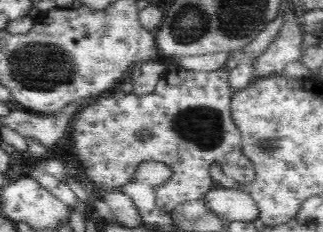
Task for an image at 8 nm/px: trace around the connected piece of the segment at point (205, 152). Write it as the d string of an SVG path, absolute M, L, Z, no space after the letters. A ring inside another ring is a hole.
M176 63L173 64L170 68L166 69L166 72L159 79L155 90L155 92L152 92L151 94L143 97L137 97L137 95L134 95L133 93L125 94L123 97L117 97L115 95L113 97L105 98L96 97L95 99L97 99L97 101L95 101L95 103L88 102L87 105L91 105L91 107L87 107L87 105L85 105L85 109L81 109L81 111L79 111L79 115L75 117L75 121L73 121L73 131L71 131L70 136L71 141L73 141L73 160L76 161L78 171L80 171L81 176L83 177L84 186L88 188L89 192L94 192L95 194L93 206L95 206L95 203L97 203L97 201L102 201L100 196L98 196L97 194L98 192L102 190L118 189L121 184L124 184L132 176L135 166L139 162L148 159L162 161L163 163L166 163L172 170L172 174L169 176L169 179L166 182L159 184L158 187L155 189L155 191L157 191L157 207L162 212L165 212L167 214L169 214L170 211L173 211L173 209L175 209L177 206L188 202L189 200L195 198L203 198L204 195L211 188L215 187L215 183L210 174L210 168L213 164L219 164L223 168L226 178L244 188L248 187L249 183L251 183L251 181L255 179L255 168L253 167L253 163L251 163L251 160L247 156L245 156L243 150L241 150L241 134L239 133L239 130L237 129L237 126L235 125L235 122L233 121L231 115L230 105L232 95L229 94L229 90L227 87L227 68L221 68L210 72L191 71L183 66L179 66Z

